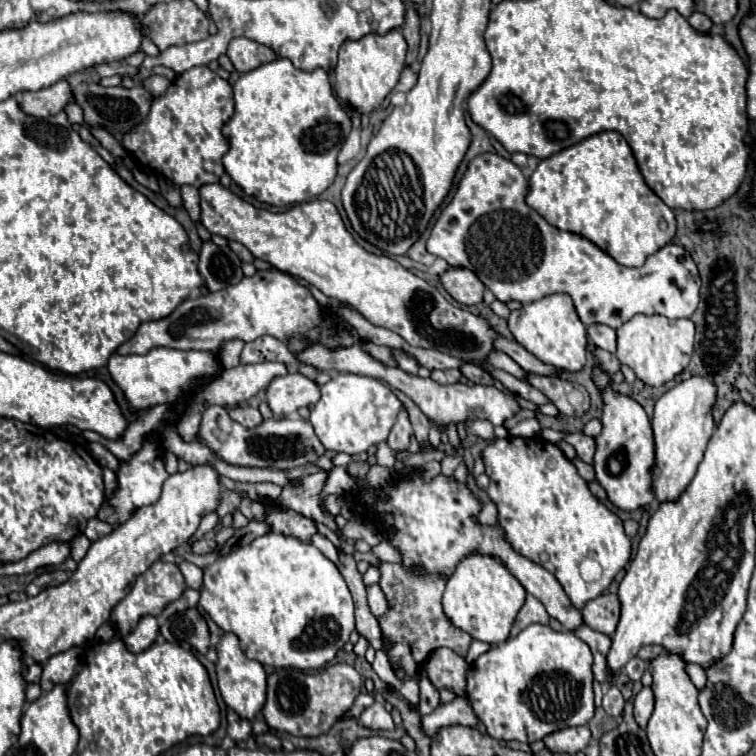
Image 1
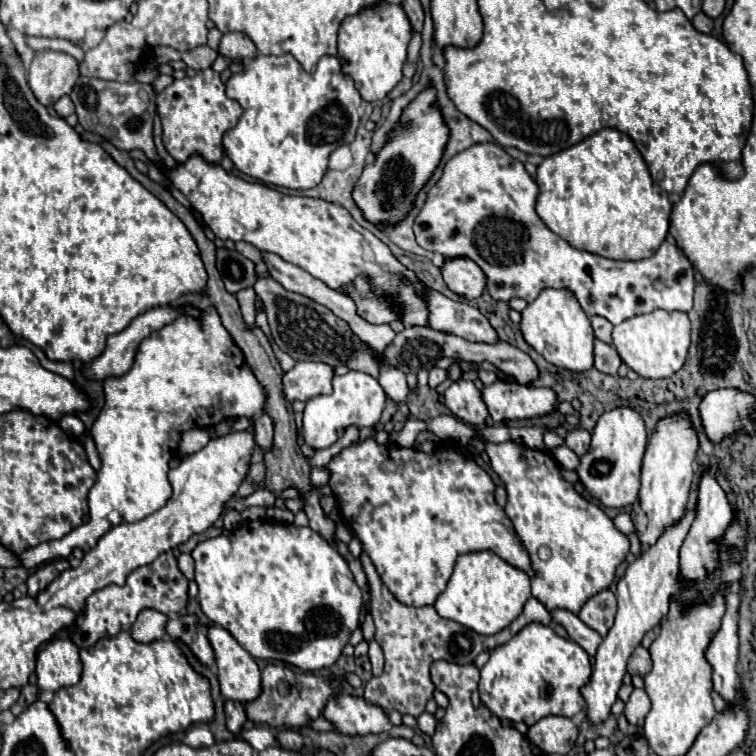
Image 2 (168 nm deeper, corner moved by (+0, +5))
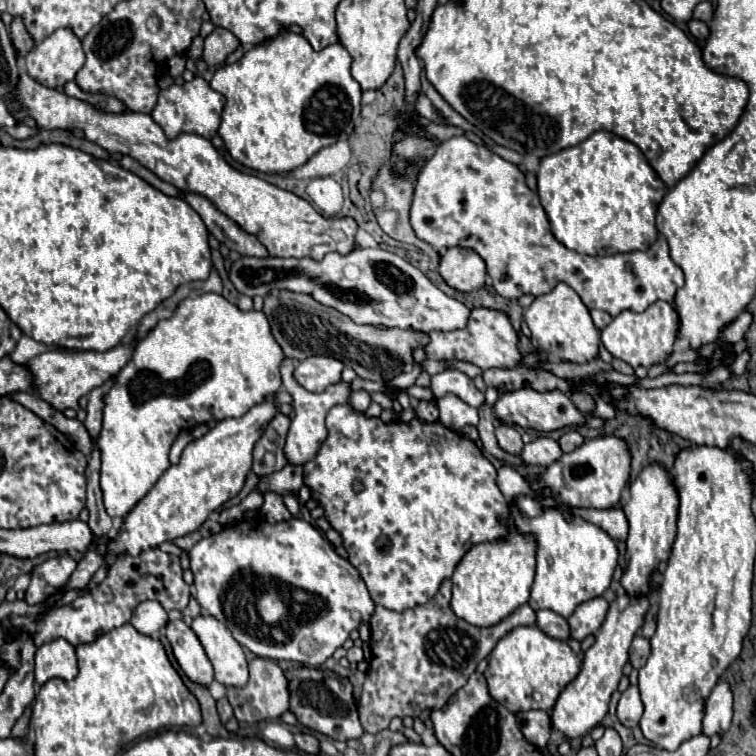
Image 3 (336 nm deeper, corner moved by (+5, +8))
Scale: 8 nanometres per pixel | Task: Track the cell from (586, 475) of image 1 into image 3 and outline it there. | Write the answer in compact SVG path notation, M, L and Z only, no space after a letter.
M537 437L535 441L531 441L523 447L521 457L527 463L547 467L553 461L557 461L557 457L561 457L561 447L557 445L557 441L553 441L549 437Z

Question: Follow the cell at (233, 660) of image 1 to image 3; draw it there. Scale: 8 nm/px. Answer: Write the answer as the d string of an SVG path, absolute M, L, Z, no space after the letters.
M209 615L195 617L191 629L199 637L215 669L215 679L223 685L245 685L249 677L247 659L243 647L233 639L229 629Z

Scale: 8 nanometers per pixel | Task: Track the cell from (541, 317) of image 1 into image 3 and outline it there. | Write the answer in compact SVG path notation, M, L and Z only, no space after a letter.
M559 283L551 293L539 295L525 311L525 321L531 331L531 341L543 351L559 359L587 363L599 355L599 329L593 325L589 309L581 297L565 283Z

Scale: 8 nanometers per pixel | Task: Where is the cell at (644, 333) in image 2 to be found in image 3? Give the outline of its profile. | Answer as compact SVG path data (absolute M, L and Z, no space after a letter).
M655 301L643 313L635 311L619 313L605 329L601 329L601 341L613 357L623 359L631 367L639 365L651 367L655 363L663 363L671 355L677 329L679 329L679 317L675 313L675 307L667 301Z

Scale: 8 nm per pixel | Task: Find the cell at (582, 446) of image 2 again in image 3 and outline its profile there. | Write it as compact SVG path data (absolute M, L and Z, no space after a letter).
M575 429L567 431L567 433L559 439L559 445L561 445L561 451L563 451L563 453L571 453L571 451L577 449L581 443L583 443L583 437L581 437Z

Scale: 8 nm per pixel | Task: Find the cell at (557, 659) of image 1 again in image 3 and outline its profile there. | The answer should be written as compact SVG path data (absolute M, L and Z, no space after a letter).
M517 627L509 631L489 655L489 667L485 679L489 683L489 693L495 701L501 701L511 713L529 709L553 709L559 693L577 677L581 669L581 657L571 651L565 641L557 641L541 629Z

